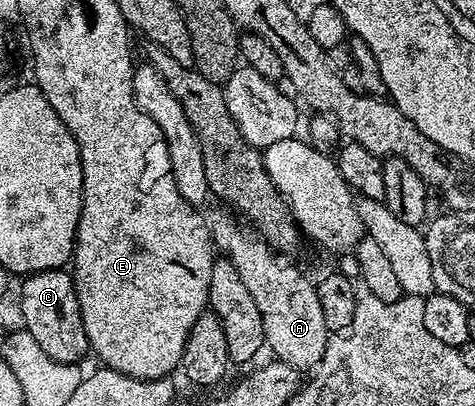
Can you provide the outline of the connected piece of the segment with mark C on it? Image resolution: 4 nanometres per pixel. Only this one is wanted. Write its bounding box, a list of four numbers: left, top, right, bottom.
[20,268,90,364]

